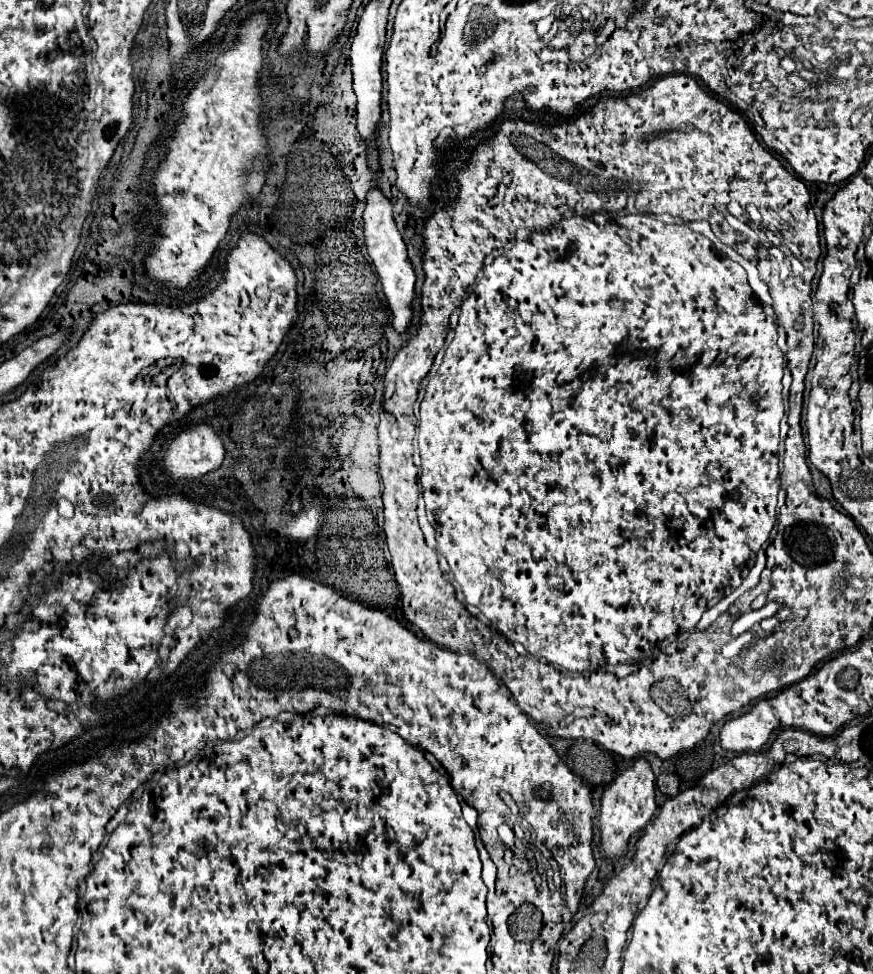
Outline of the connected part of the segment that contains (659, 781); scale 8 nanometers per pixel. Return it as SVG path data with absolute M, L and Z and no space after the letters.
M660 774L656 778L656 788L666 796L676 796L678 786L680 786L680 780L678 780L676 774Z

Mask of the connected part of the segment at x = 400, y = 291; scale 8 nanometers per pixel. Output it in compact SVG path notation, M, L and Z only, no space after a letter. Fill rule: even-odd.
M372 186L372 190L368 192L366 214L364 214L364 236L366 236L366 250L372 258L376 274L382 282L382 290L388 298L388 306L394 312L394 320L392 320L394 330L404 332L410 324L410 318L412 318L410 302L414 298L416 276L414 276L412 264L410 264L408 254L406 254L406 244L404 244L404 240L396 228L394 216L392 216L392 202L378 186Z

